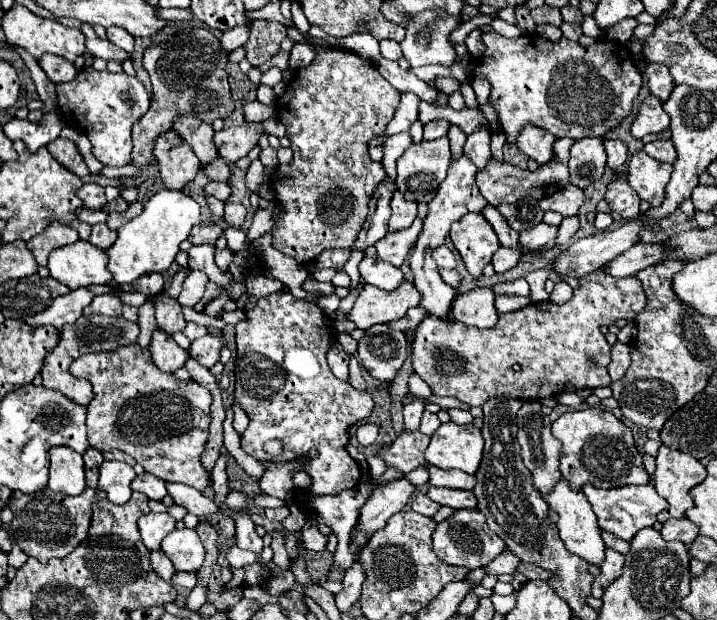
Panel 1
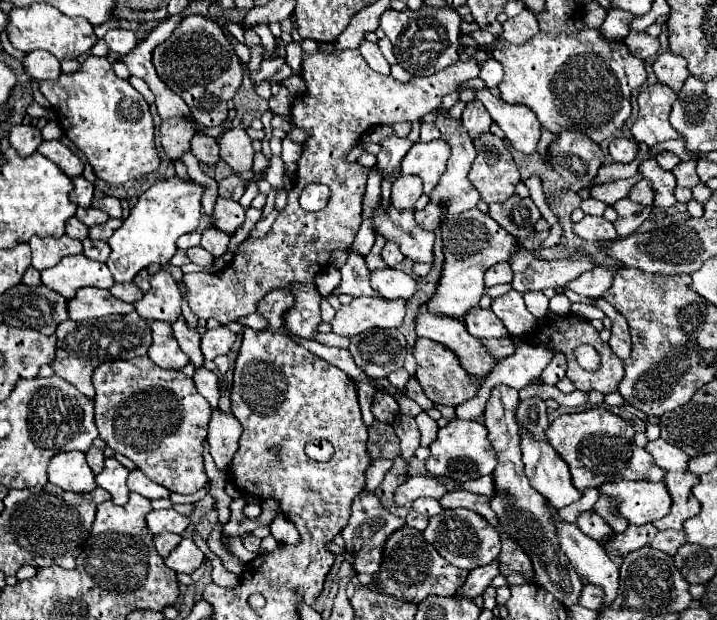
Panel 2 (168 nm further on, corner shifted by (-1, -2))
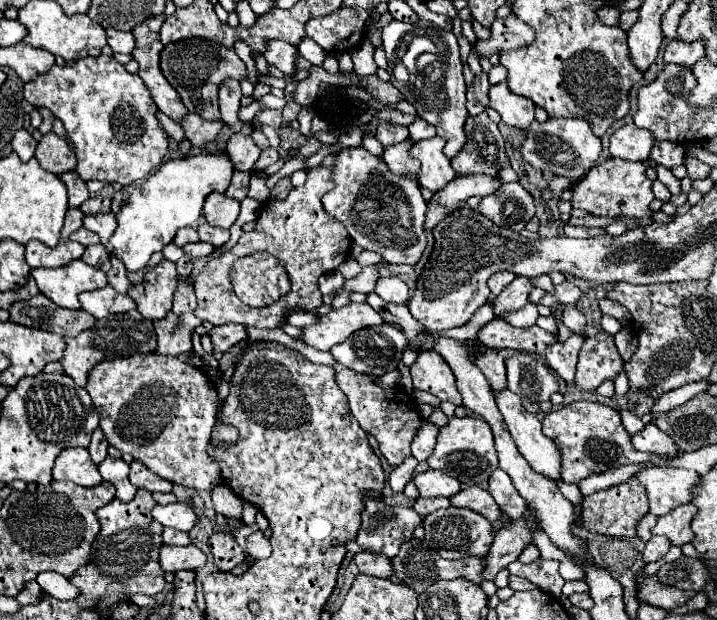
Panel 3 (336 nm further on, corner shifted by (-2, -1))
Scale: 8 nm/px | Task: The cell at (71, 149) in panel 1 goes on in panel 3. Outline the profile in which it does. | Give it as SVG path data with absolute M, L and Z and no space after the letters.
M54 132L44 134L36 148L36 158L42 168L46 168L52 174L64 174L76 168L76 156L68 148L66 140L58 138Z

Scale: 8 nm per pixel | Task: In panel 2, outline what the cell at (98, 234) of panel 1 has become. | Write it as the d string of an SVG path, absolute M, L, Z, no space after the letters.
M85 239L85 241L83 241L83 247L85 247L83 255L85 255L87 259L101 261L101 263L105 263L105 261L107 261L107 257L109 257L109 253L111 253L111 247L109 247L105 241Z

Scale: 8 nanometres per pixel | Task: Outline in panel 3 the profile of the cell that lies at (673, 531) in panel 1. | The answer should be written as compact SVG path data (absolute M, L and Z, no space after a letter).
M652 536L644 548L644 562L654 562L654 560L664 558L670 546L672 542L666 540L666 536Z

